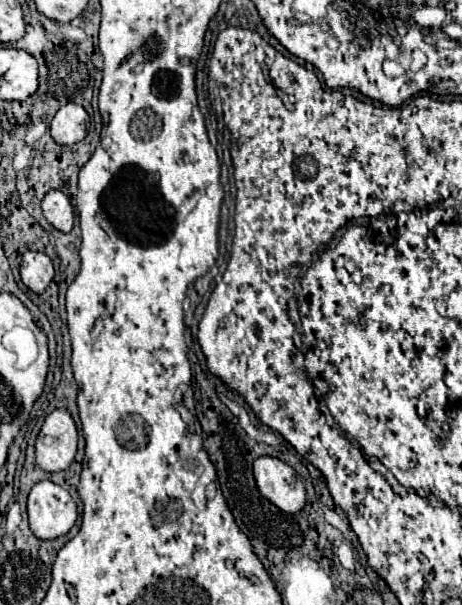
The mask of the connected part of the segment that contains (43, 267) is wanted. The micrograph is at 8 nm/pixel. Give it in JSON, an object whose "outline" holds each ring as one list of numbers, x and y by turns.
{"outline":[[27,251,21,261,21,281,35,293,43,293,53,279,53,263,47,253]]}

